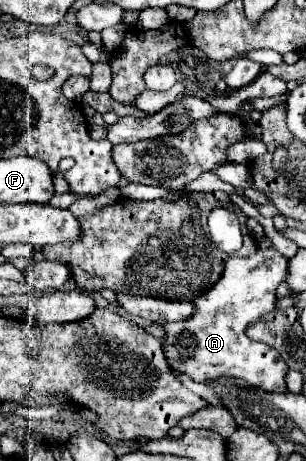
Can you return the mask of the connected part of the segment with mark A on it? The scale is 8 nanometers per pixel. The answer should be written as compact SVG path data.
M258 247L250 257L232 255L220 281L194 301L196 313L186 321L164 325L168 335L164 343L168 365L198 383L218 377L242 377L248 385L264 391L286 391L284 375L288 365L276 349L252 341L246 335L246 327L260 319L260 311L276 309L276 287L286 279L288 261L280 251L264 247Z

